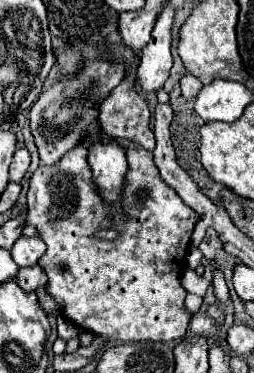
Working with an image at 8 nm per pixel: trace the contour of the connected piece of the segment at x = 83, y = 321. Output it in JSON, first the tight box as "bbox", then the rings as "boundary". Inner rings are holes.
{"bbox":[27,137,197,341],"boundary":[[[85,137],[77,147],[67,151],[61,161],[47,167],[39,165],[29,177],[27,223],[37,229],[39,237],[47,245],[47,251],[37,261],[49,277],[47,293],[57,301],[65,319],[93,335],[105,337],[107,341],[179,341],[185,337],[187,325],[193,317],[185,309],[187,291],[181,285],[181,275],[187,267],[187,251],[197,215],[193,215],[193,209],[187,207],[167,183],[157,179],[157,167],[153,167],[153,155],[149,151],[133,141],[117,139],[129,161],[123,197],[131,195],[133,191],[137,193],[139,189],[149,189],[149,197],[145,203],[137,201],[137,209],[129,197],[125,209],[125,217],[129,219],[113,219],[113,209],[101,199],[97,187],[93,185],[93,175],[87,163],[87,153],[93,141],[93,137]],[[103,229],[117,229],[119,235],[111,241],[97,239],[95,233]]]}

